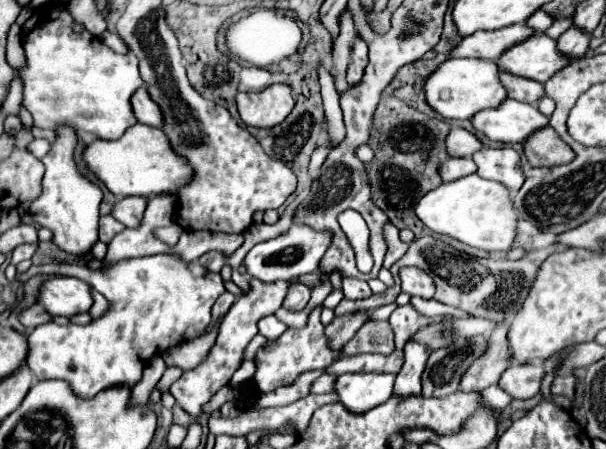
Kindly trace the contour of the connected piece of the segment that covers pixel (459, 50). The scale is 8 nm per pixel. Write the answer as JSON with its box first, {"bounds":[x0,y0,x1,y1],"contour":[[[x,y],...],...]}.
{"bounds":[450,23,534,61],"contour":[[[524,23],[496,31],[476,31],[474,35],[462,37],[460,43],[454,45],[454,49],[450,51],[450,57],[478,57],[494,61],[502,55],[502,51],[506,51],[514,43],[520,43],[532,33],[534,31]]]}

